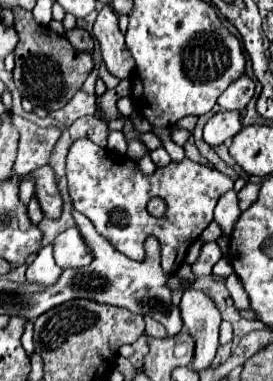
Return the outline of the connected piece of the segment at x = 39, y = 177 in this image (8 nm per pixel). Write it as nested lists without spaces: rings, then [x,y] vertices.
[[[44,165],[44,167],[20,177],[20,181],[28,179],[28,177],[34,179],[34,197],[38,199],[42,213],[50,219],[58,219],[60,211],[62,211],[62,199],[60,199],[58,187],[56,187],[54,171],[48,165]]]

